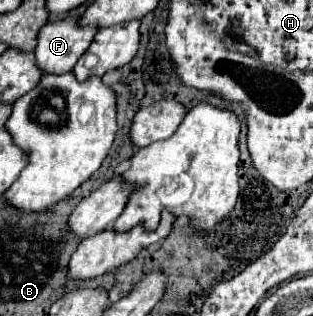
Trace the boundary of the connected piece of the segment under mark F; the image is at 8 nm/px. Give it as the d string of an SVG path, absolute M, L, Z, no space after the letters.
M77 20L45 24L37 36L35 60L43 74L67 74L91 44L97 28L77 28Z

